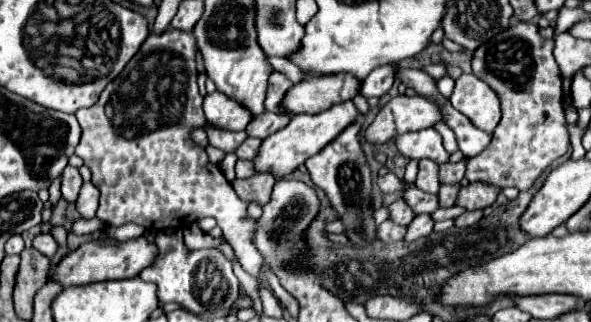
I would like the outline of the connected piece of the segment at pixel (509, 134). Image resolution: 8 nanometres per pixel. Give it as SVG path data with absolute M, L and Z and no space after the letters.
M512 22L506 30L496 34L492 42L484 42L476 48L472 56L472 74L484 80L502 102L502 120L498 122L488 150L468 160L466 178L470 182L488 182L498 188L516 186L518 190L528 190L534 180L570 148L570 136L566 128L564 104L562 104L562 74L552 54L554 40L544 40L536 22Z

